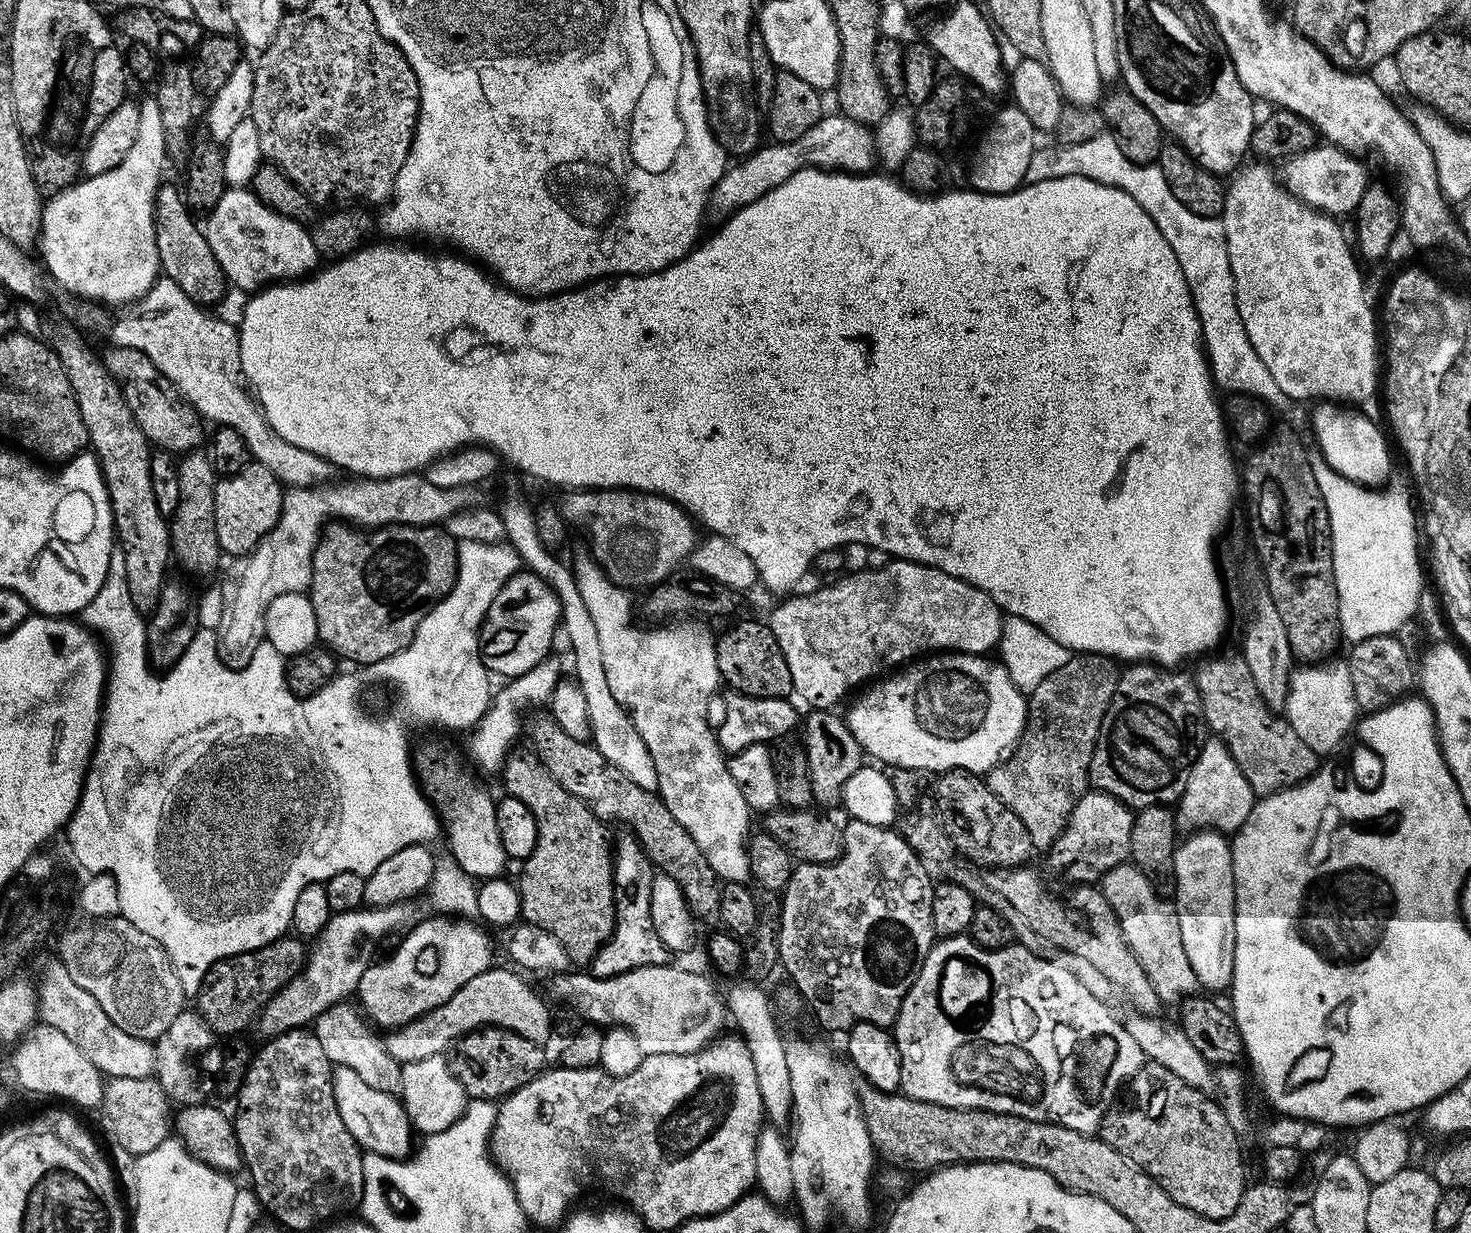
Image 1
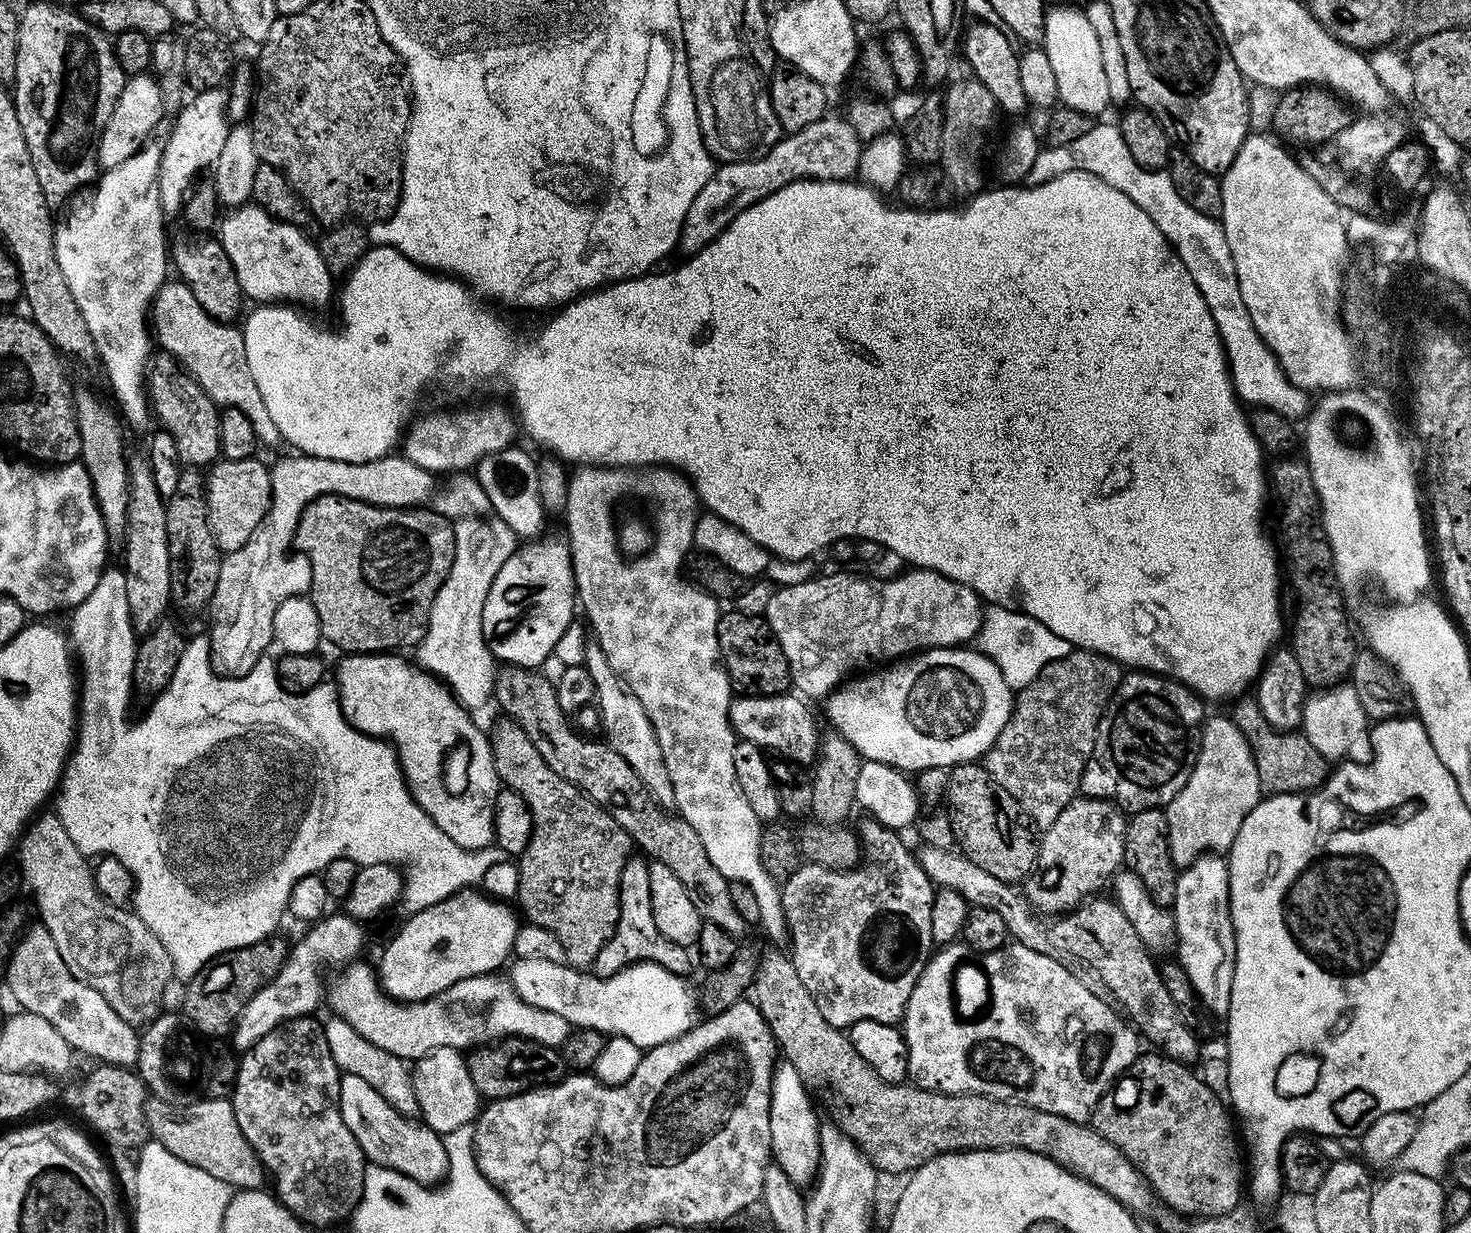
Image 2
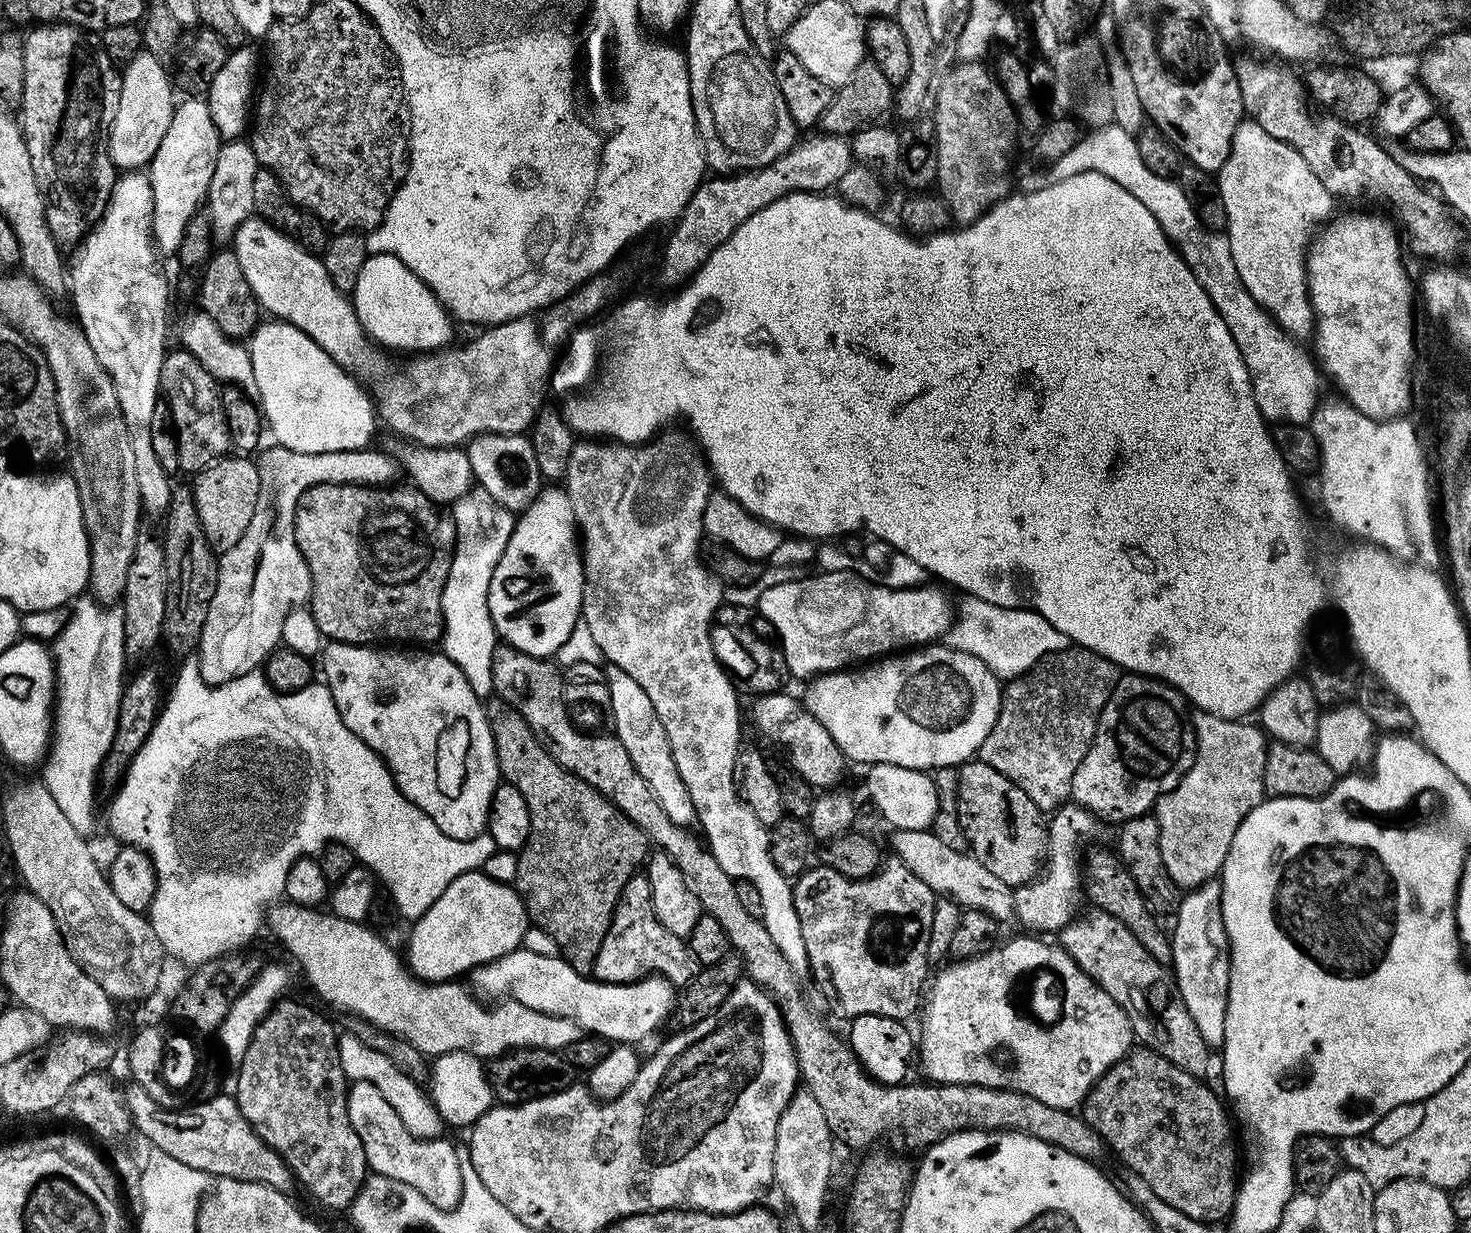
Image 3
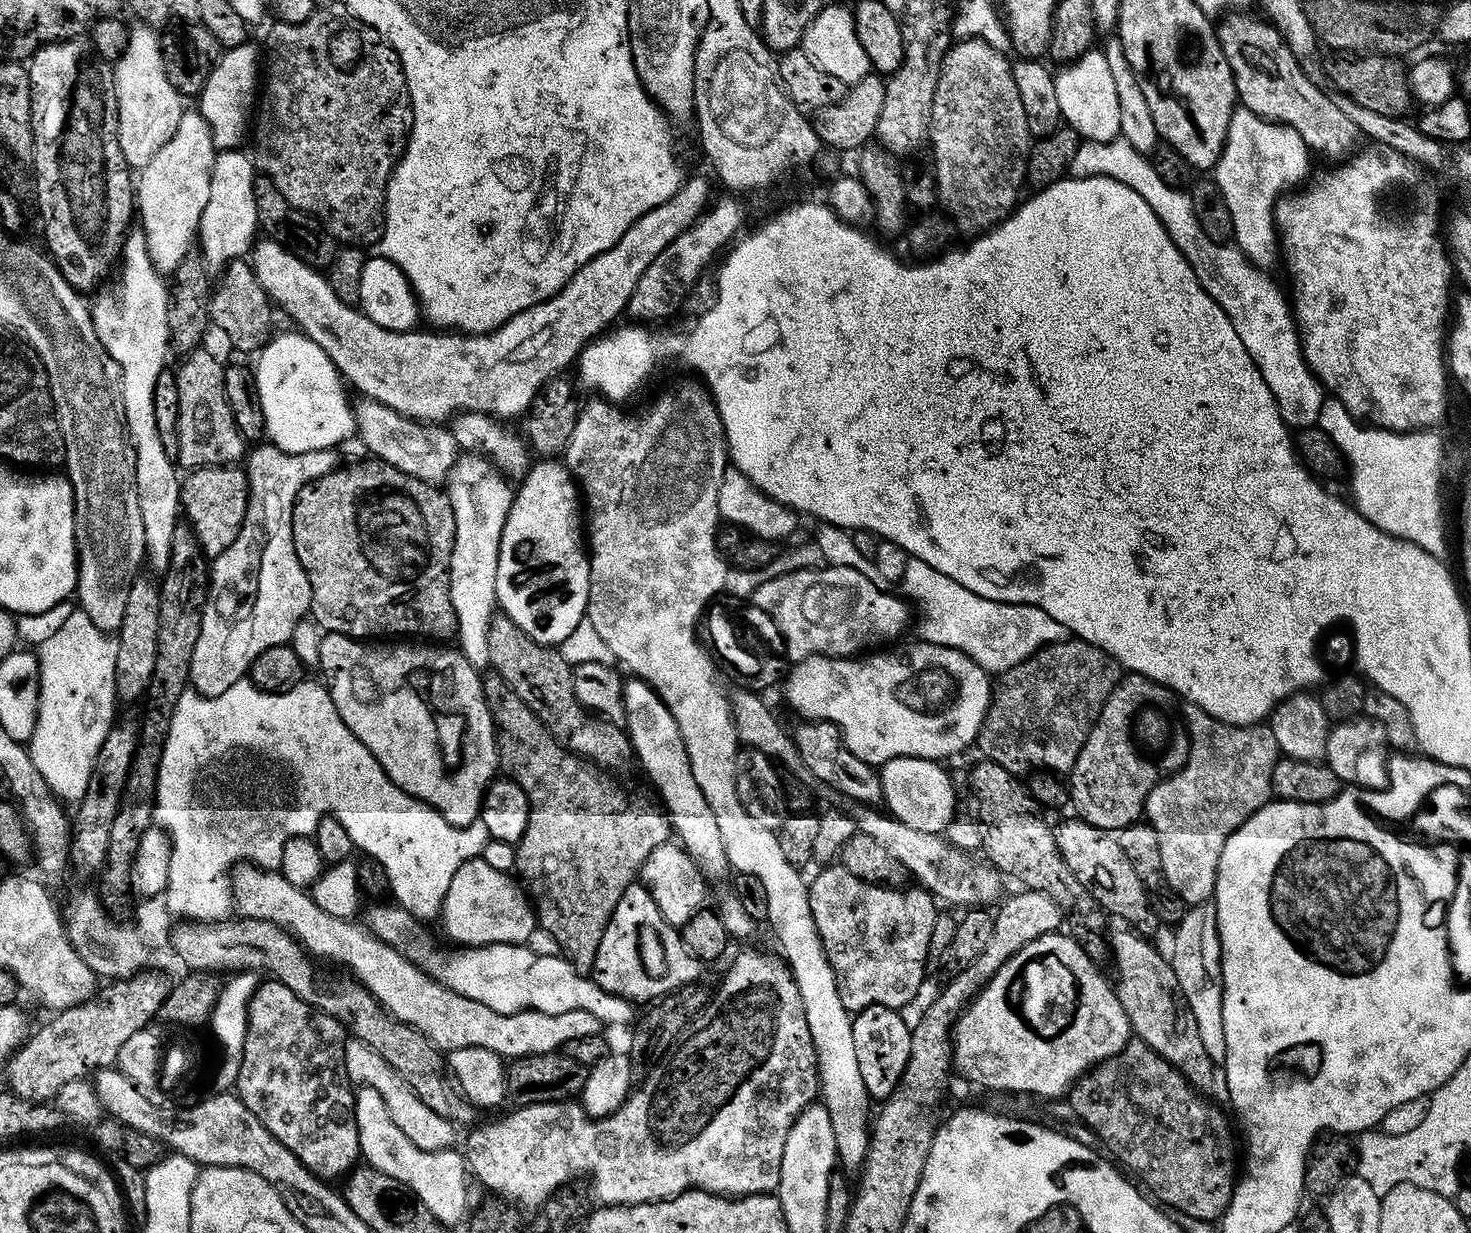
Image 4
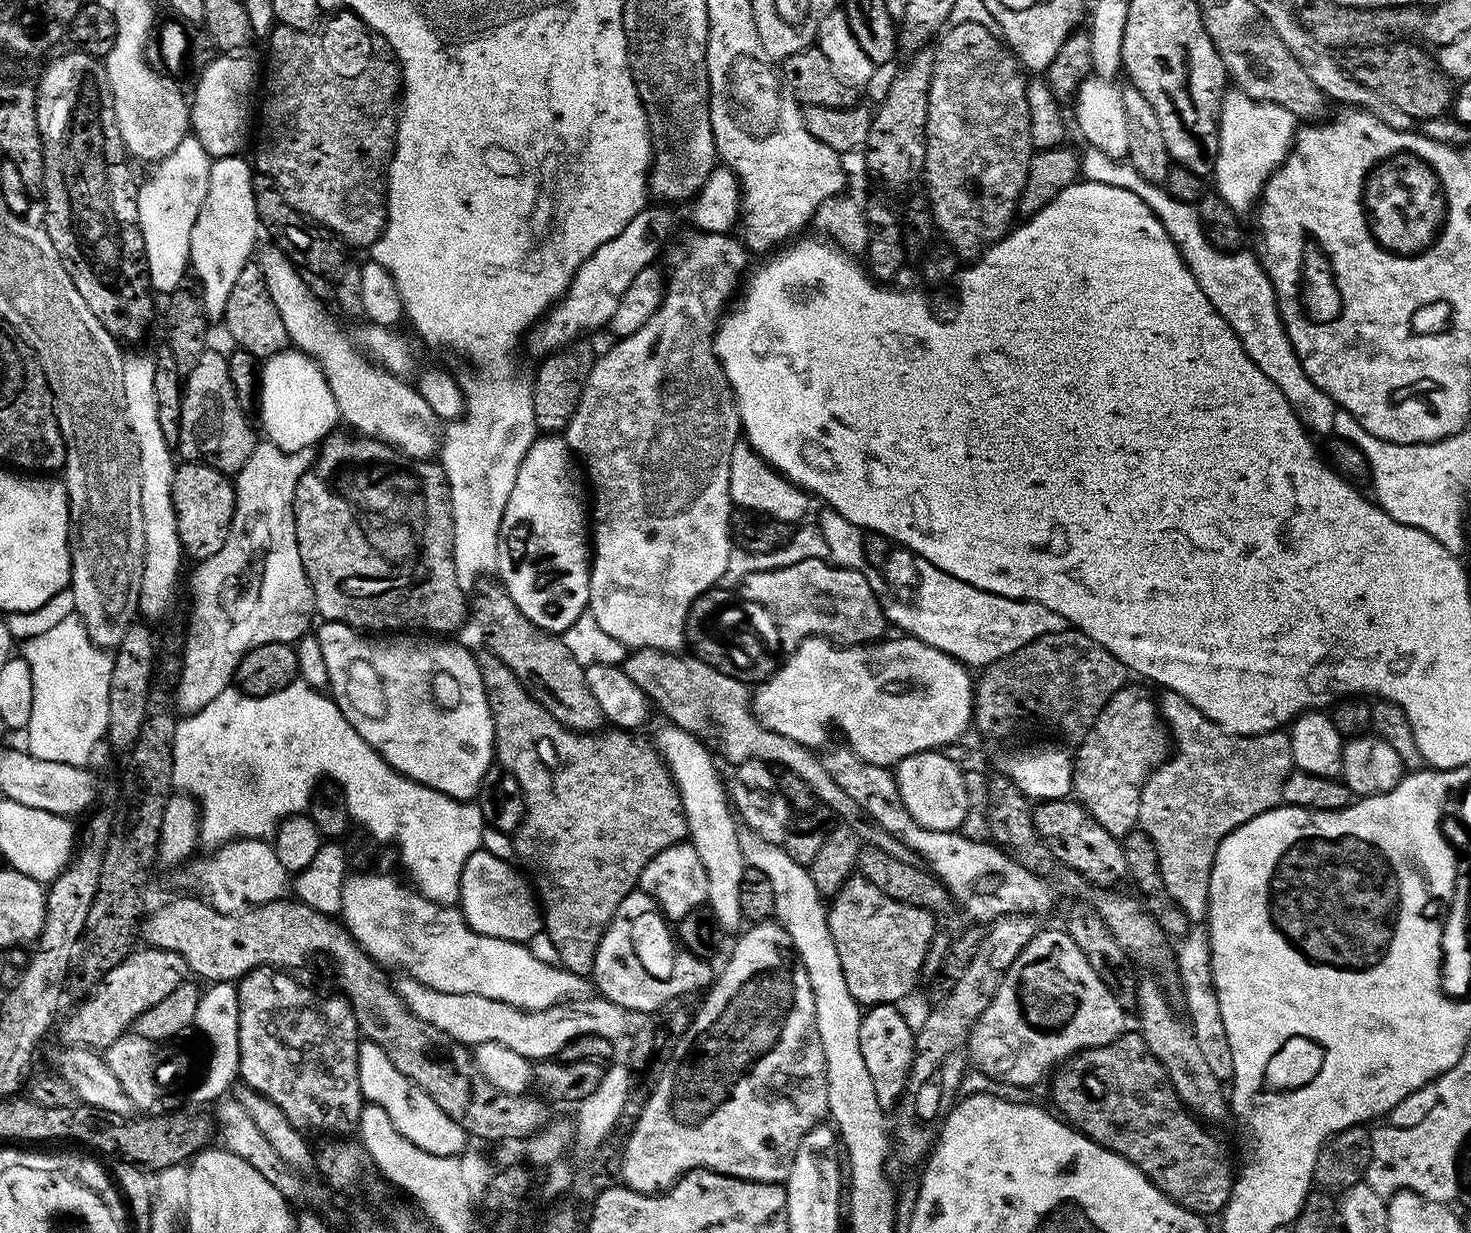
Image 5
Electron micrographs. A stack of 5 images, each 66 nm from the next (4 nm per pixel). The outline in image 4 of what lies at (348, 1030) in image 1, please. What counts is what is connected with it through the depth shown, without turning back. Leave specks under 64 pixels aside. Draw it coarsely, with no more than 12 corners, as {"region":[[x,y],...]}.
{"region":[[366,1042],[344,1045],[353,1085],[382,1094],[414,1146],[452,1148],[457,1129],[434,1114]]}

